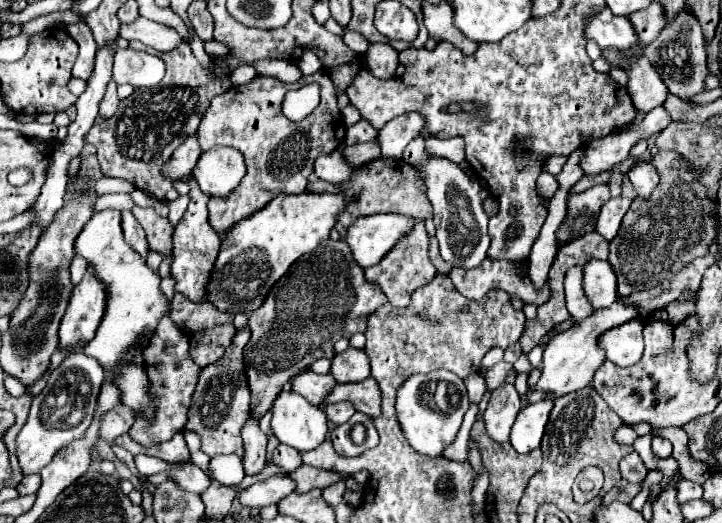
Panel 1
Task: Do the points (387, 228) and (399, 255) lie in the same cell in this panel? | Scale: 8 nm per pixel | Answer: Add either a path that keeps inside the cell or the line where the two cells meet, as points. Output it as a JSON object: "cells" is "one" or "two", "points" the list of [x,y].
{"cells":"two","points":[[364,269],[379,264],[387,255],[387,252],[390,252],[391,248],[397,245],[398,241],[402,240],[411,231],[414,219]]}

